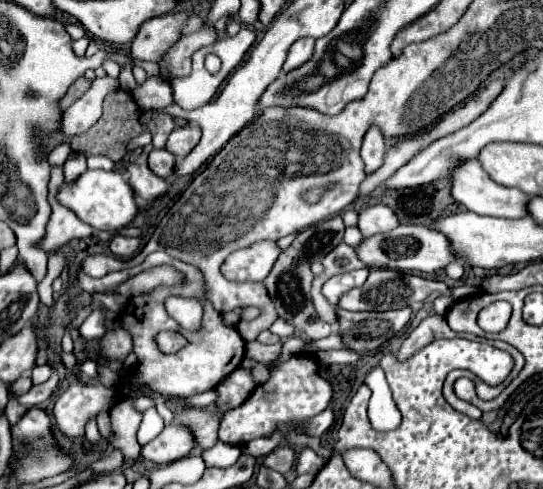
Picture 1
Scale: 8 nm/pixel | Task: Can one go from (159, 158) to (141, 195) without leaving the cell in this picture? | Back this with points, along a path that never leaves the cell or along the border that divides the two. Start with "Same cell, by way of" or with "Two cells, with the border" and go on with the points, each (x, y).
Two cells, with the border (148, 154), (147, 164), (150, 168), (150, 171), (153, 171), (154, 175), (161, 177), (163, 180), (170, 181)

